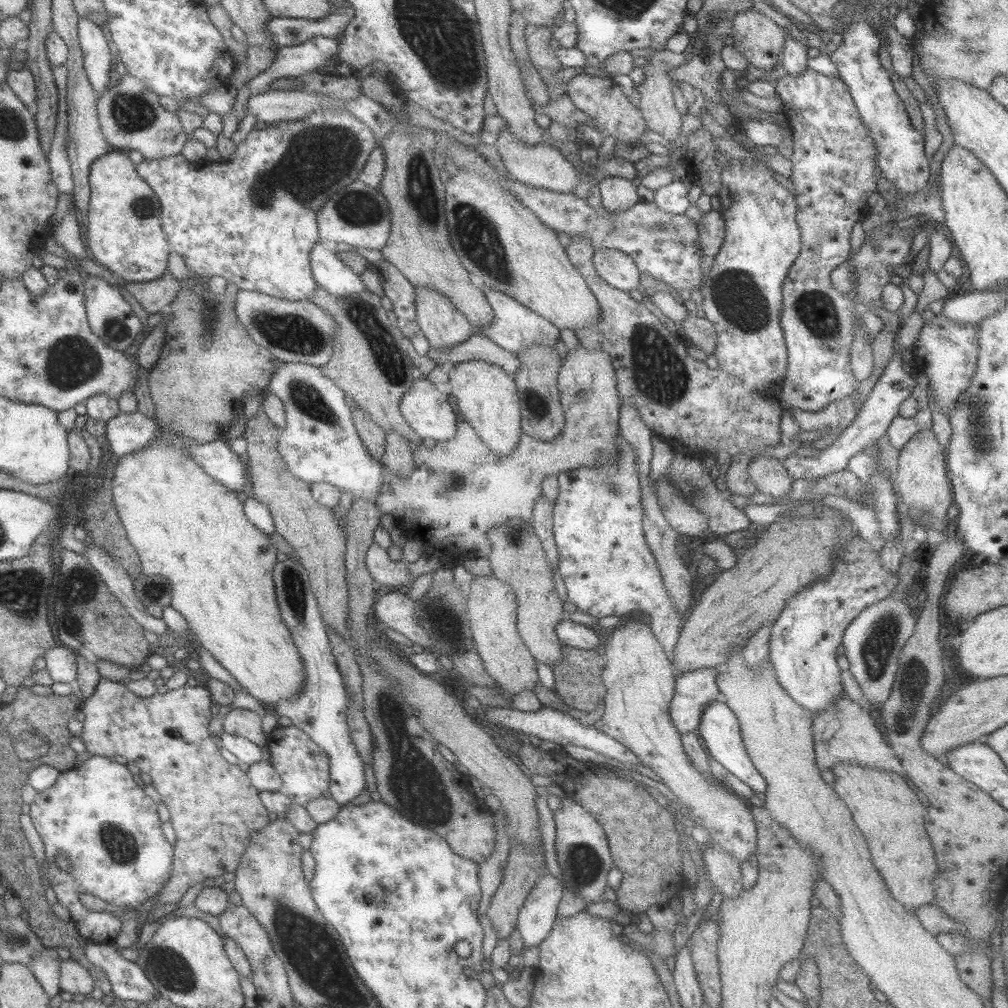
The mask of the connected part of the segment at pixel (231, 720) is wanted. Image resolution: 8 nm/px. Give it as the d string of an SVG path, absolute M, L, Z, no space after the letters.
M235 708L224 717L223 732L243 736L267 751L267 735L262 731L262 717L249 709Z

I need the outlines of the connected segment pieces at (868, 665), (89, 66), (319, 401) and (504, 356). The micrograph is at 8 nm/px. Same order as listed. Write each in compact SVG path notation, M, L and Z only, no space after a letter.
M890 594L863 608L844 632L841 645L850 663L849 670L865 698L875 706L884 704L894 687L899 658L904 645L914 634L917 616L917 612L912 612L909 598L899 600Z
M79 17L78 26L84 66L89 81L99 97L108 88L110 66L113 64L109 42L106 41L101 26L92 20Z
M299 362L278 363L278 367L270 375L267 390L276 394L285 406L286 427L281 430L278 450L289 471L307 483L330 483L342 492L346 491L354 499L362 497L374 503L383 479L381 472L384 464L380 459L372 458L368 454L354 425L345 392L317 366Z
M474 333L468 340L455 347L439 351L430 347L427 356L432 362L441 367L445 362L461 363L467 360L485 360L501 366L510 376L517 372L519 367L518 356L504 350L488 337Z

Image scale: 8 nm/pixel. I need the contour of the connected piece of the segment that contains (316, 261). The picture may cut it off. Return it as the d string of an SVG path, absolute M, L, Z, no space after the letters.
M325 241L314 243L309 254L312 273L316 283L335 297L349 297L368 291L360 276L338 258L337 252L329 250Z

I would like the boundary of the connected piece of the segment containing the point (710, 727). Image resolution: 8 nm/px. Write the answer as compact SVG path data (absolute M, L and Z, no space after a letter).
M723 701L709 702L702 711L699 724L700 736L706 743L712 758L720 763L728 772L745 782L754 792L766 792L766 779L754 767L744 747L741 726L734 711Z

